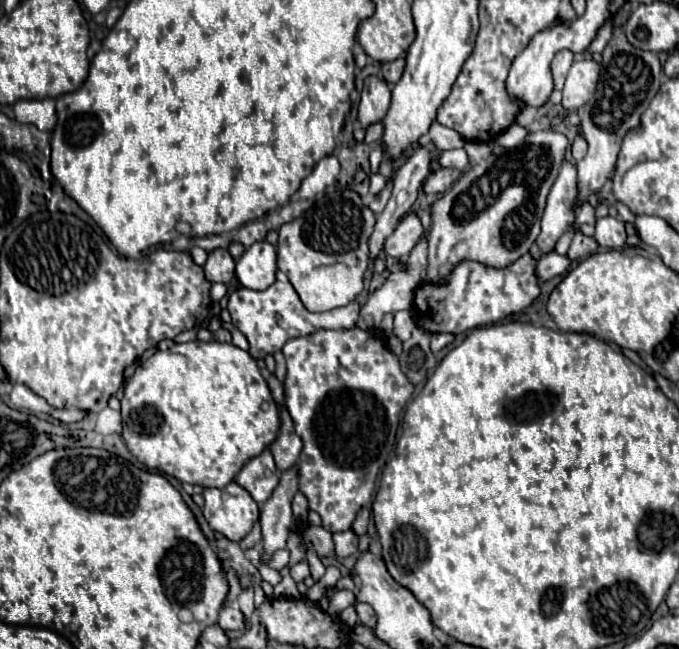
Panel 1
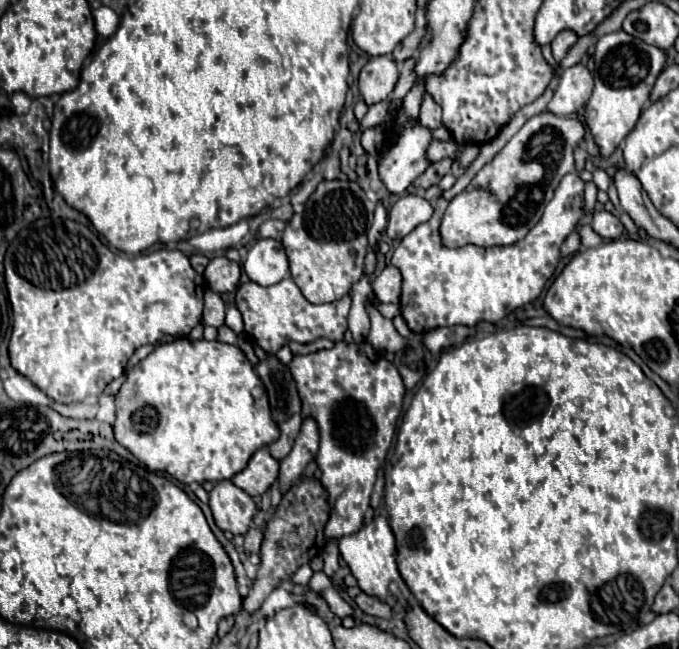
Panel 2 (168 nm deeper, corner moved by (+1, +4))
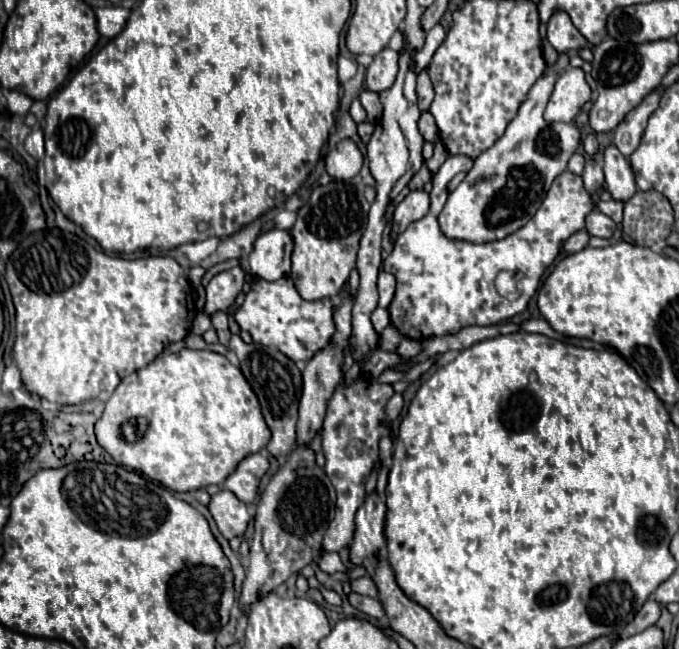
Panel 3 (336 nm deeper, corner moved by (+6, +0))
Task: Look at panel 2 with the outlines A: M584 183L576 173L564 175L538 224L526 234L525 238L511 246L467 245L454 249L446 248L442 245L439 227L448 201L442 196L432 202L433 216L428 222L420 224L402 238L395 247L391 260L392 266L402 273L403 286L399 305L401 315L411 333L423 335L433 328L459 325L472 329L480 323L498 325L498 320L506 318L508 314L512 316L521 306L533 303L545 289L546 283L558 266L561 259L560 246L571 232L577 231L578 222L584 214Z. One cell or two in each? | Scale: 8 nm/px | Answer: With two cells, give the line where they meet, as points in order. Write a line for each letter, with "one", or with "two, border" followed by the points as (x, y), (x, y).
A: one

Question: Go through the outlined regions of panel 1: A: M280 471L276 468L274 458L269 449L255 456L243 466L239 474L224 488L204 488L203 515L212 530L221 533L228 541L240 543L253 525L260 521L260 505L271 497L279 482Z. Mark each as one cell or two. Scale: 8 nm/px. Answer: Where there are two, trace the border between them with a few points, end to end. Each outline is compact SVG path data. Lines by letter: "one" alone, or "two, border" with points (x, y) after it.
A: two, border (233, 481), (238, 483), (259, 505)

